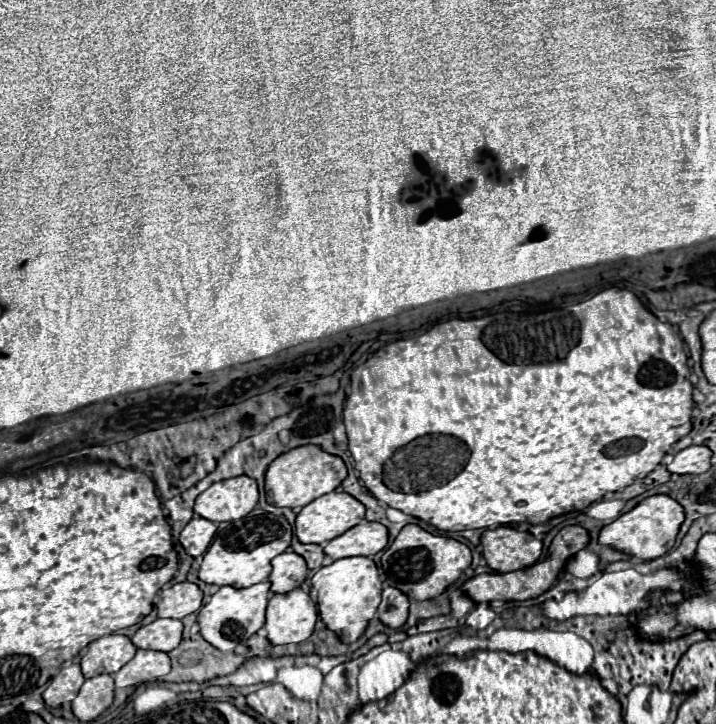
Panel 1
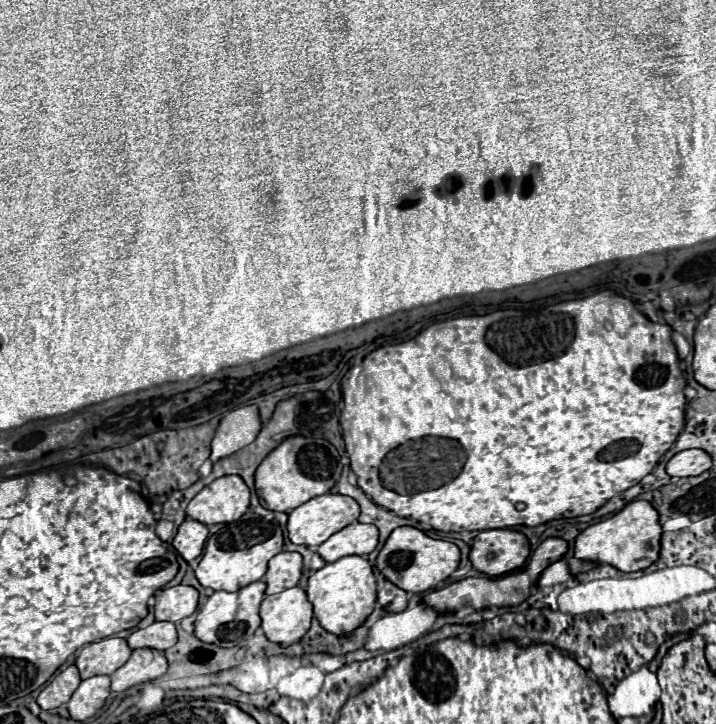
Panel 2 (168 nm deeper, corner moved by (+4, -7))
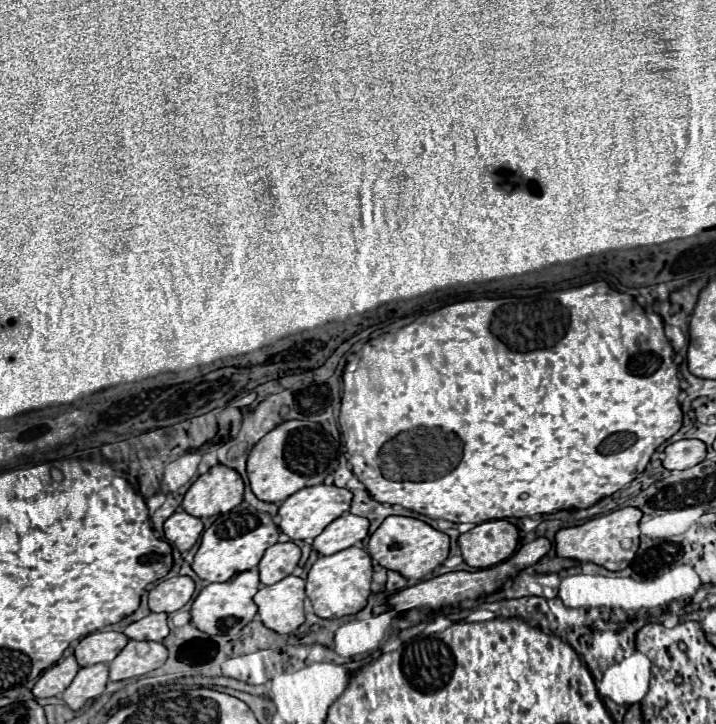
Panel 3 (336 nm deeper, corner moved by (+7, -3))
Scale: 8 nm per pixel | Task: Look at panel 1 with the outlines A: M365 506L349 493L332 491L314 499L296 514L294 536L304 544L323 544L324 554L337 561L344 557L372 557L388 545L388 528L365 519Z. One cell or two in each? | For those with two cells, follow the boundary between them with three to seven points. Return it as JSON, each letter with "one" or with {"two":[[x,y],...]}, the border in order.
{"A":{"two":[[364,518],[343,532],[323,544]]}}

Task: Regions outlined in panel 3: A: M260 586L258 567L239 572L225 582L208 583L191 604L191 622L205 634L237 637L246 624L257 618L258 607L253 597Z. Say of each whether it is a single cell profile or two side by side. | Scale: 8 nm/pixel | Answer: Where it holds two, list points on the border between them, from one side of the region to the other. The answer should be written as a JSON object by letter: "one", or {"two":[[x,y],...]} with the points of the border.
{"A":"one"}

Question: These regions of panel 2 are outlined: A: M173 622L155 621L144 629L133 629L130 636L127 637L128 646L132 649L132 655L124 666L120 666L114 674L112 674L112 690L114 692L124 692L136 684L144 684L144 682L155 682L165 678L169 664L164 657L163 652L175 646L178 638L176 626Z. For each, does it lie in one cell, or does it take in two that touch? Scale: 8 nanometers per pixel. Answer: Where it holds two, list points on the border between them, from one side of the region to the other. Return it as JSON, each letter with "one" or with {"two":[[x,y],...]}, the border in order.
{"A":{"two":[[133,651],[140,647],[151,647],[162,652]]}}

